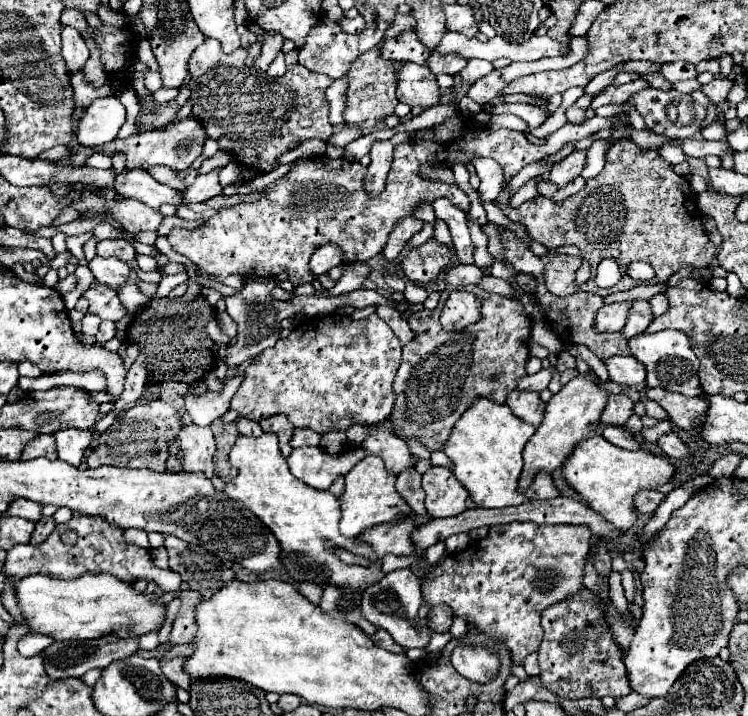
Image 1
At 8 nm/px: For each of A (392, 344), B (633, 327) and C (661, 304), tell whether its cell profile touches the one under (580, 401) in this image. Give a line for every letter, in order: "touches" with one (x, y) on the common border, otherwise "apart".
A: apart
B: apart
C: apart

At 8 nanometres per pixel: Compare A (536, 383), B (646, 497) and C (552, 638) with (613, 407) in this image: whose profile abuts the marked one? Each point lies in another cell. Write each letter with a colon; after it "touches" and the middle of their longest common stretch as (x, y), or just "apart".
A: apart
B: apart
C: apart

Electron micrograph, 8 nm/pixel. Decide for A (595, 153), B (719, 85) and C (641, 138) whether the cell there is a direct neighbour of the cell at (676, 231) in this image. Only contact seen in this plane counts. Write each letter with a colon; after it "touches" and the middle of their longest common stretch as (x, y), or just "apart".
A: touches (602, 167)
B: apart
C: touches (639, 146)

